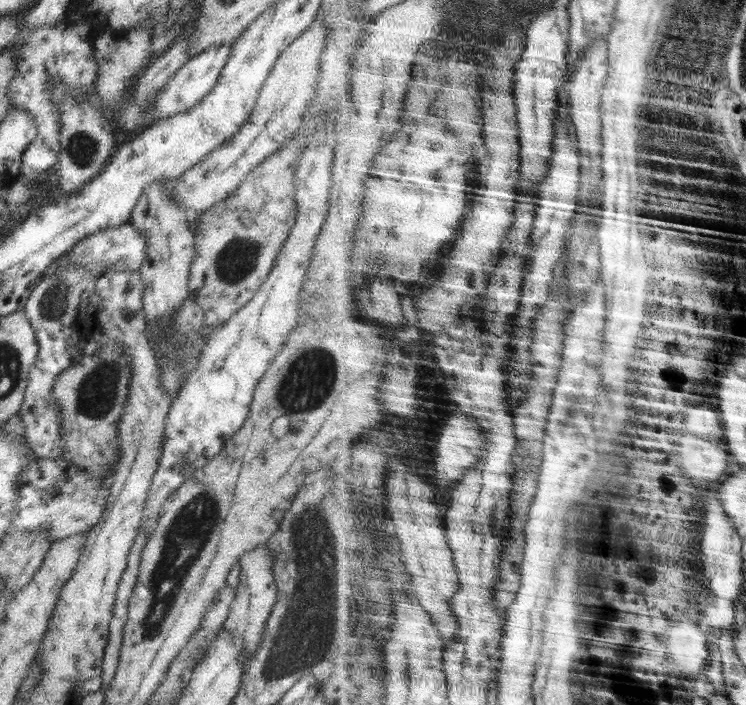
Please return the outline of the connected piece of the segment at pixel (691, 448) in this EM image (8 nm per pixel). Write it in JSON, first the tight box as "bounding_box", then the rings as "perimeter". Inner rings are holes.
{"bounding_box":[672,430,729,480],"perimeter":[[[672,430],[672,434],[676,434],[678,450],[684,456],[682,466],[690,472],[690,476],[718,480],[720,476],[724,478],[724,472],[729,472],[728,450],[722,450],[718,444],[694,434],[684,434],[676,430]]]}

